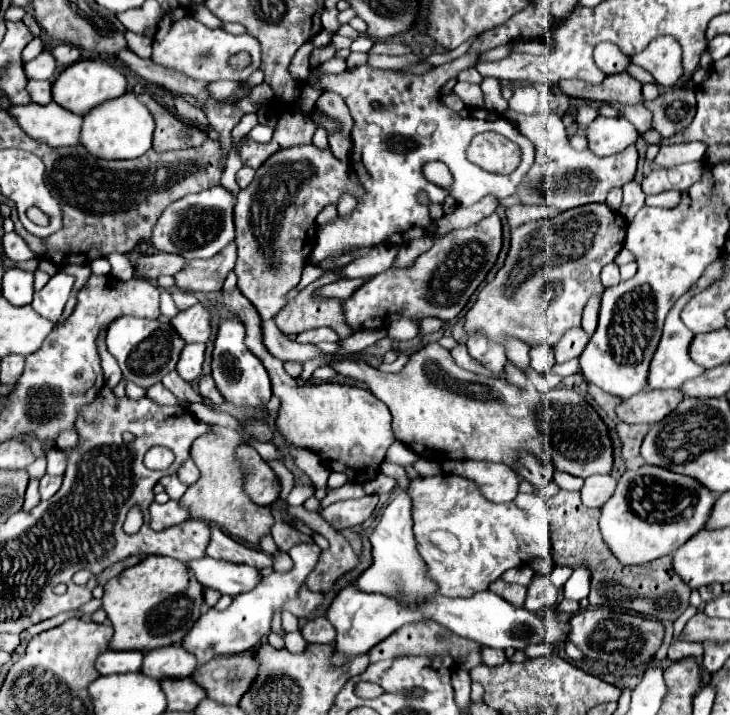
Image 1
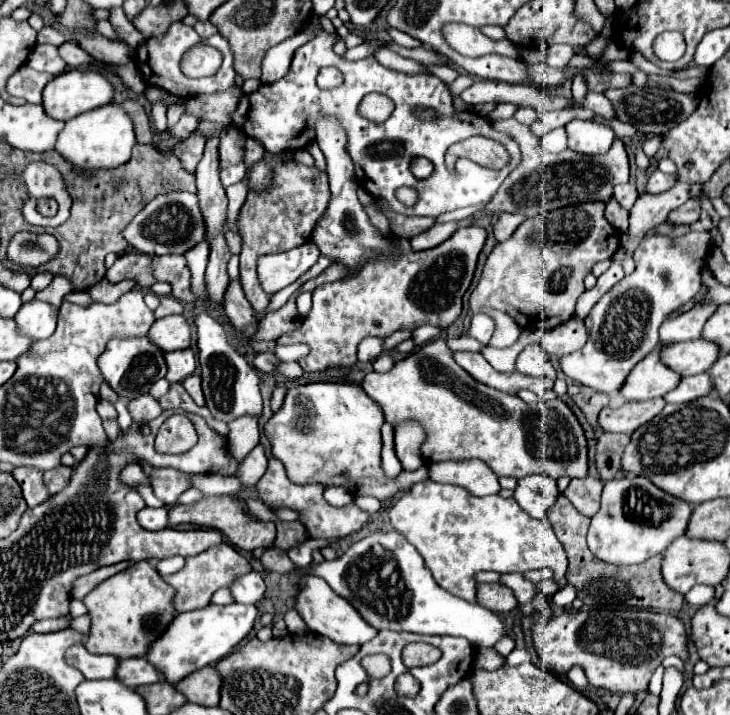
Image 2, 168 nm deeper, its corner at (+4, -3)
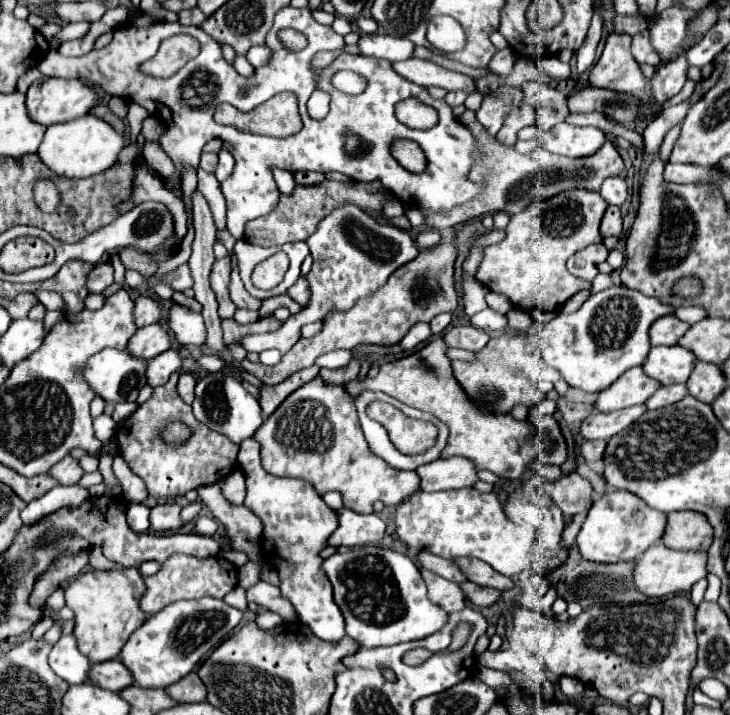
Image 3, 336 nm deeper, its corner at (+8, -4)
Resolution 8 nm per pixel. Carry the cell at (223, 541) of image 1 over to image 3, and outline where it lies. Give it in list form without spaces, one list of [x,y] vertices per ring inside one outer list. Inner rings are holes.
[[[173,555],[161,565],[161,569],[155,575],[145,577],[147,591],[145,591],[143,599],[139,601],[139,605],[145,615],[155,615],[163,607],[167,607],[179,599],[201,599],[201,597],[223,599],[237,585],[235,573],[237,573],[237,569],[223,557],[195,559],[195,557],[187,557],[187,555]]]

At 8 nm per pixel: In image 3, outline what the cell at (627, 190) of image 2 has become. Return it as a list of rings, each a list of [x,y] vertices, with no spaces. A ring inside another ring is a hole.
[[[609,177],[599,189],[599,195],[609,203],[609,205],[623,205],[627,199],[627,185],[621,177]]]

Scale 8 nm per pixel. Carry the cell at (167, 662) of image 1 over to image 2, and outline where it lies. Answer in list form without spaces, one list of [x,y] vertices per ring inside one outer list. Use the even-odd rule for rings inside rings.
[[[147,658],[121,660],[117,668],[117,678],[121,678],[123,684],[129,684],[133,688],[163,680],[161,672],[157,672],[157,668],[153,668],[153,664],[149,664]]]

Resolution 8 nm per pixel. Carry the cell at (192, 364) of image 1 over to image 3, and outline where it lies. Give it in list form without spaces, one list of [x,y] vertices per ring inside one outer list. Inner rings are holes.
[[[167,349],[165,353],[149,359],[147,365],[149,365],[149,369],[147,369],[147,383],[151,387],[157,387],[157,385],[165,385],[169,375],[173,371],[181,369],[181,357],[179,357],[177,351]]]

